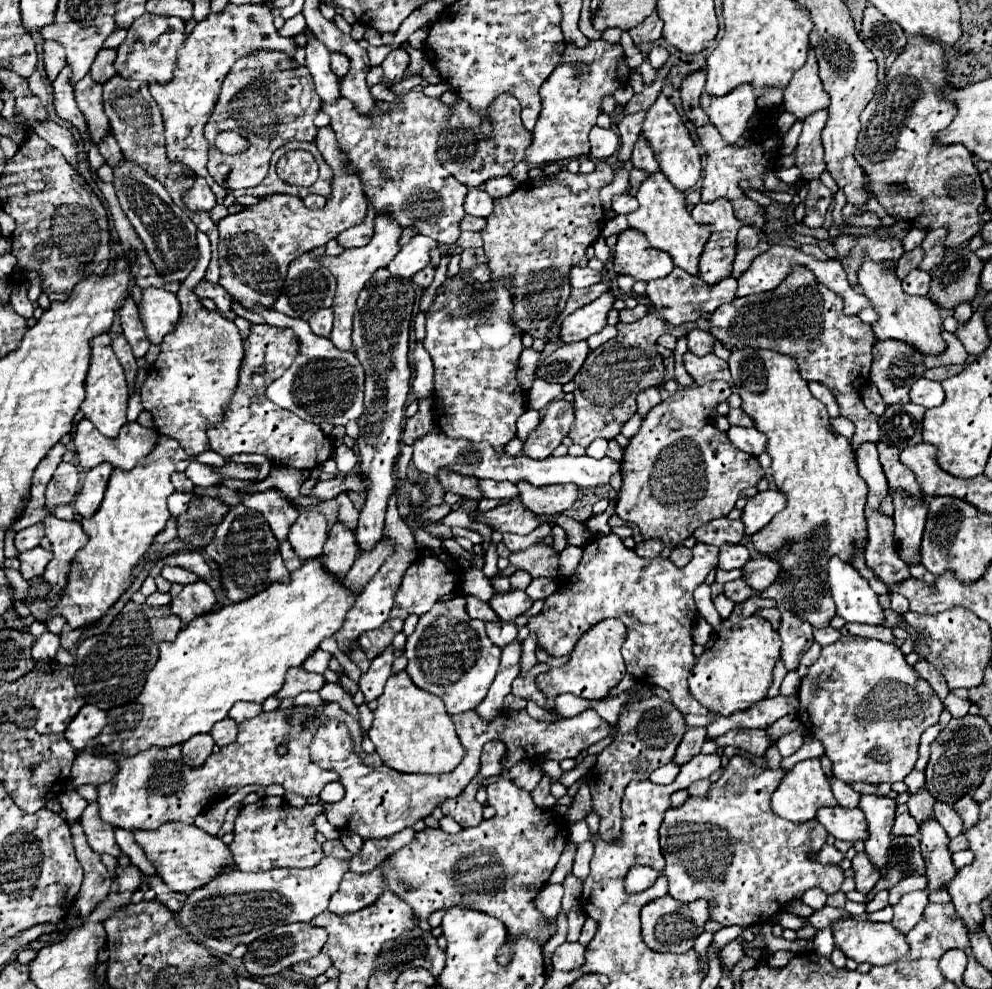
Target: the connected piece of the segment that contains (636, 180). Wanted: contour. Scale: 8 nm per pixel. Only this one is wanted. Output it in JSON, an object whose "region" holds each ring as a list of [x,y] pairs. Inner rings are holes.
{"region":[[[632,168],[632,170],[630,170],[630,194],[634,194],[634,192],[638,190],[640,182],[642,182],[642,180],[646,180],[646,178],[648,178],[648,172],[646,172],[646,170]]]}

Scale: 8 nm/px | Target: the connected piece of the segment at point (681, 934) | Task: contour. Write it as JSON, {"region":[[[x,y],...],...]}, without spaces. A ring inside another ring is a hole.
{"region":[[[670,894],[664,898],[656,898],[648,904],[644,904],[642,912],[642,938],[644,942],[658,952],[688,952],[694,946],[696,932],[698,936],[704,930],[704,922],[710,918],[708,914],[708,902],[706,900],[694,900],[694,902],[678,902]]]}

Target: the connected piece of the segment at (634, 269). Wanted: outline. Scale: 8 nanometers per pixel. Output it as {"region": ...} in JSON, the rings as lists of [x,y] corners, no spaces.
{"region":[[[624,230],[618,234],[614,248],[614,270],[618,274],[630,274],[634,280],[664,278],[672,272],[674,264],[668,254],[650,246],[640,230]]]}

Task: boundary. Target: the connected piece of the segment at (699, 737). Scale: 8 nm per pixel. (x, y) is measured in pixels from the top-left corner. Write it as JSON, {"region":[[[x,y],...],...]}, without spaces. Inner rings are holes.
{"region":[[[688,728],[680,746],[676,748],[676,756],[674,756],[674,762],[678,766],[686,764],[692,756],[700,754],[700,748],[702,748],[702,742],[706,740],[706,728]]]}

